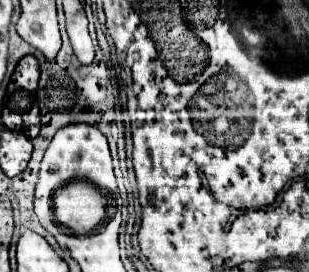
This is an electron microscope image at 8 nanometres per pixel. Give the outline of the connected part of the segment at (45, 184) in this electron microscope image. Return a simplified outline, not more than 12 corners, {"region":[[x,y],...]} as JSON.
{"region":[[93,125],[51,139],[35,187],[49,225],[51,193],[71,179],[117,189],[107,139]]}

